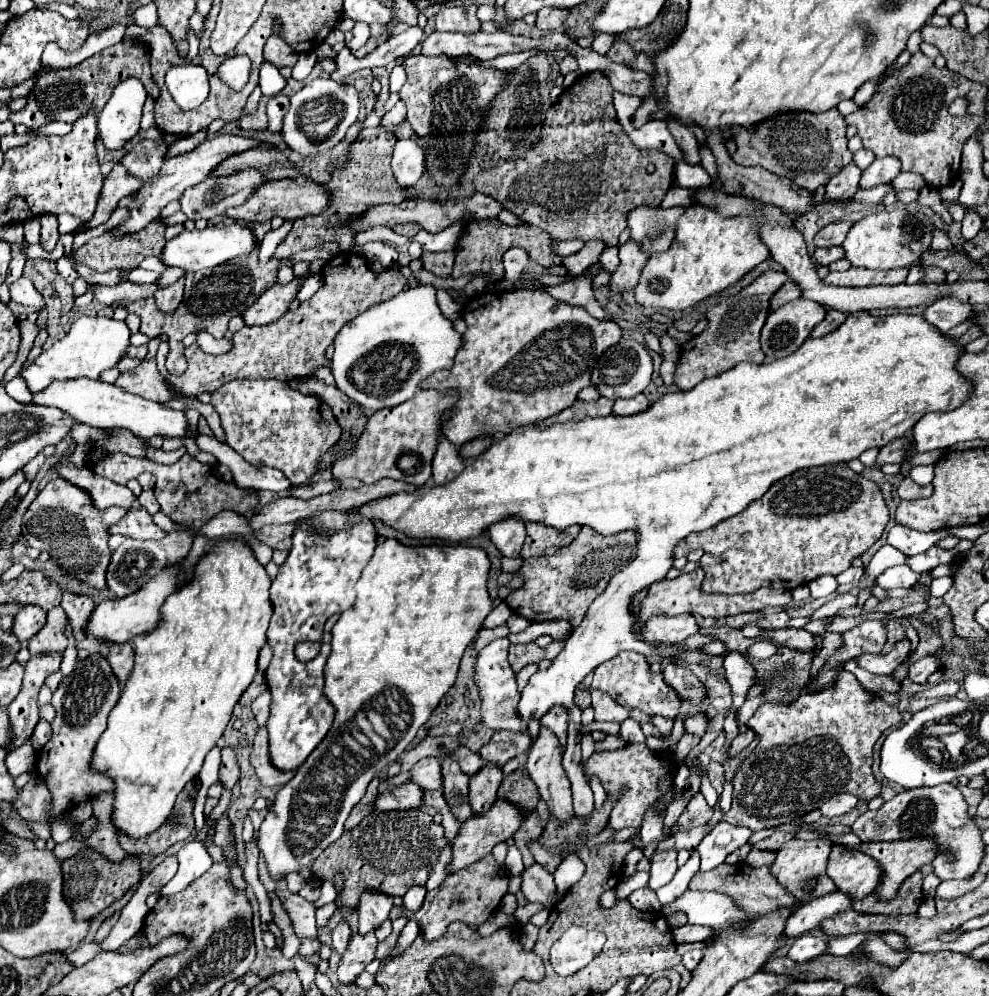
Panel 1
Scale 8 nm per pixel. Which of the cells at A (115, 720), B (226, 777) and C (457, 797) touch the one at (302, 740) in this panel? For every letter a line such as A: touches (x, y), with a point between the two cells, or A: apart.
A: touches (272, 614)
B: apart
C: apart

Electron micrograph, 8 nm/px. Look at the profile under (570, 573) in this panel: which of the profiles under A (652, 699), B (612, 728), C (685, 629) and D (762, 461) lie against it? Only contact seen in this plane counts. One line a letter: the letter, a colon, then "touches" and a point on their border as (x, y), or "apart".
A: apart
B: apart
C: apart
D: touches (614, 572)

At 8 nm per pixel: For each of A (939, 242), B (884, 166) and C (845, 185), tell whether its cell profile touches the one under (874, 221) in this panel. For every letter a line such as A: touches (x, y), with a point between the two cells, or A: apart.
A: touches (931, 238)
B: apart
C: apart

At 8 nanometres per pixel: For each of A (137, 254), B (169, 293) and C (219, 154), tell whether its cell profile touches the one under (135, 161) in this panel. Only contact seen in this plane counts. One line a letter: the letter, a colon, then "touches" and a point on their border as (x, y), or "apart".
A: apart
B: apart
C: touches (156, 174)

